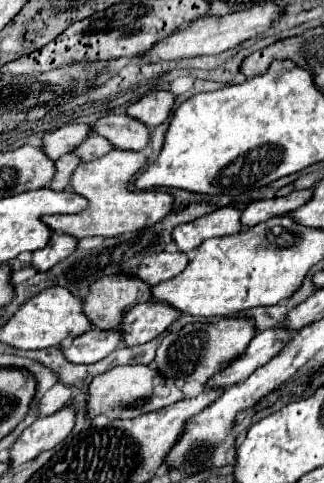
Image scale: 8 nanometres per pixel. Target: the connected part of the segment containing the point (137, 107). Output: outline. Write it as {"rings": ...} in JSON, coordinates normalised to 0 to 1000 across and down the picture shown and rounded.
{"rings":[[[466,188],[423,213],[398,217],[392,238],[441,251],[460,263],[485,263],[522,246],[540,217],[540,193],[528,188]]]}

